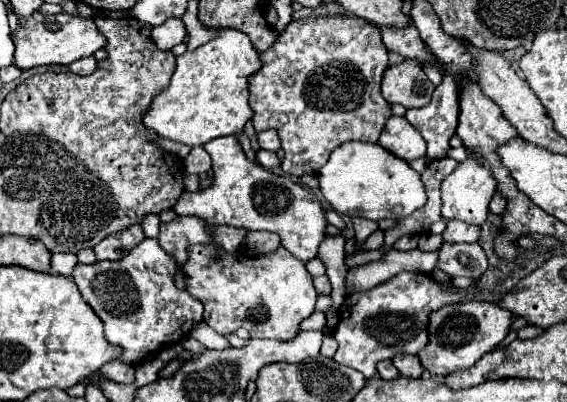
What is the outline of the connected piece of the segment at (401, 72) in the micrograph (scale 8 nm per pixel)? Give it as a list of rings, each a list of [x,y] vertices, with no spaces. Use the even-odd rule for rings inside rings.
[[[409,59],[395,67],[389,67],[381,83],[381,95],[385,101],[399,103],[405,109],[425,107],[431,101],[433,91],[435,87],[427,79],[425,71],[419,67],[419,63],[413,63]]]

